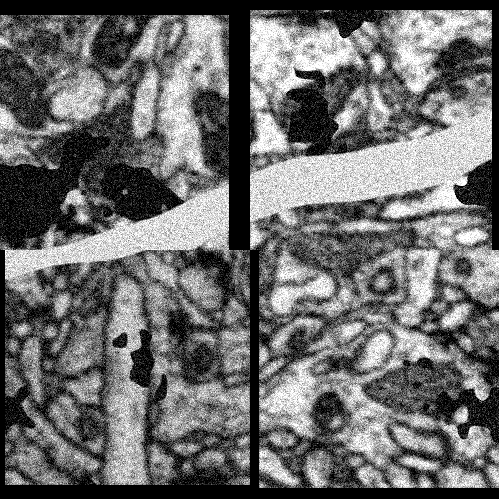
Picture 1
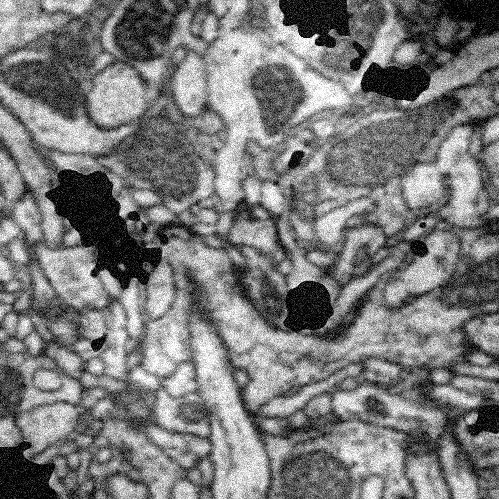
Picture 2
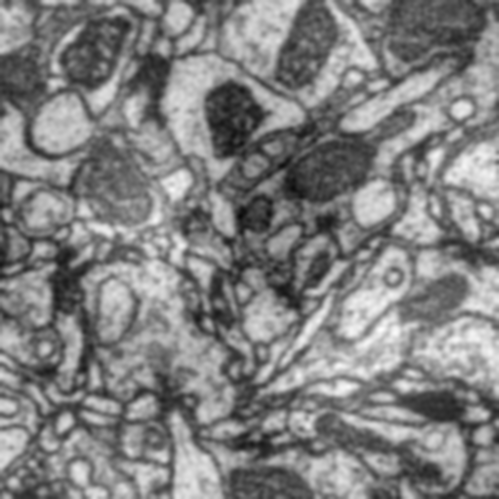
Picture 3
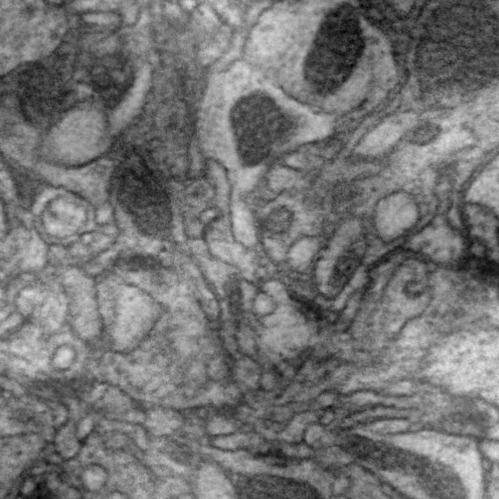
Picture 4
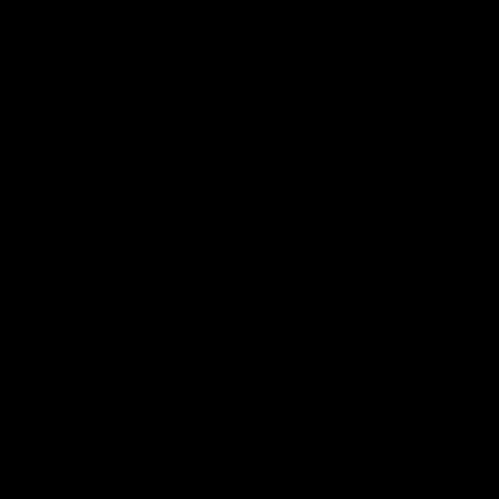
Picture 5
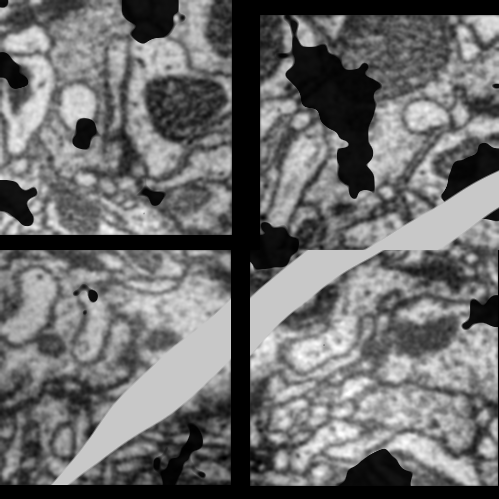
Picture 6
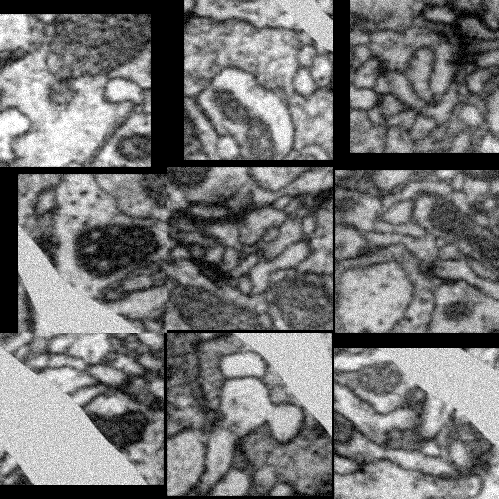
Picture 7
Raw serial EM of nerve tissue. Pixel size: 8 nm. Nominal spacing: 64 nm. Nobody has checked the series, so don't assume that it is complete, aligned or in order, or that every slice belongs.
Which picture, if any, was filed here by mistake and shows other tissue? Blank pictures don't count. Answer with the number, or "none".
none

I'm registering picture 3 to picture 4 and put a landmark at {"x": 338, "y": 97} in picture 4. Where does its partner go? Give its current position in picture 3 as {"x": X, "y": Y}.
{"x": 314, "y": 85}

